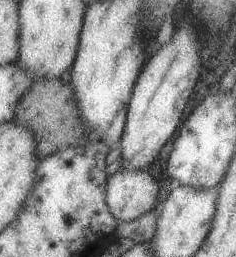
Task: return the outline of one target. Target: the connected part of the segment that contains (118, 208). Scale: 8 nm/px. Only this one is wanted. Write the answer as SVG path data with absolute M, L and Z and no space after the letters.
M118 171L105 181L105 201L117 221L131 221L152 213L156 182L144 171Z

